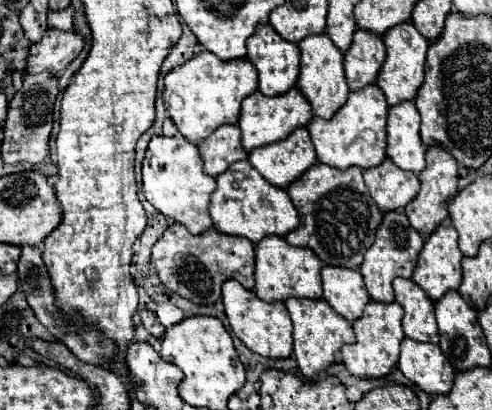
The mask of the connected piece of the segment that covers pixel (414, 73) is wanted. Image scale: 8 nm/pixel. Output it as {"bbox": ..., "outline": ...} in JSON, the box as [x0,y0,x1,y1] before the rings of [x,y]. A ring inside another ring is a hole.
{"bbox":[375,23,429,107],"outline":[[[405,23],[405,25],[397,25],[397,27],[389,29],[389,33],[385,33],[385,37],[383,37],[383,43],[387,49],[387,57],[377,75],[375,85],[383,91],[387,105],[393,107],[403,101],[415,99],[415,93],[423,83],[423,67],[425,67],[425,53],[427,53],[429,41],[425,41],[425,37],[417,35],[417,29],[413,27],[413,23]]]}

